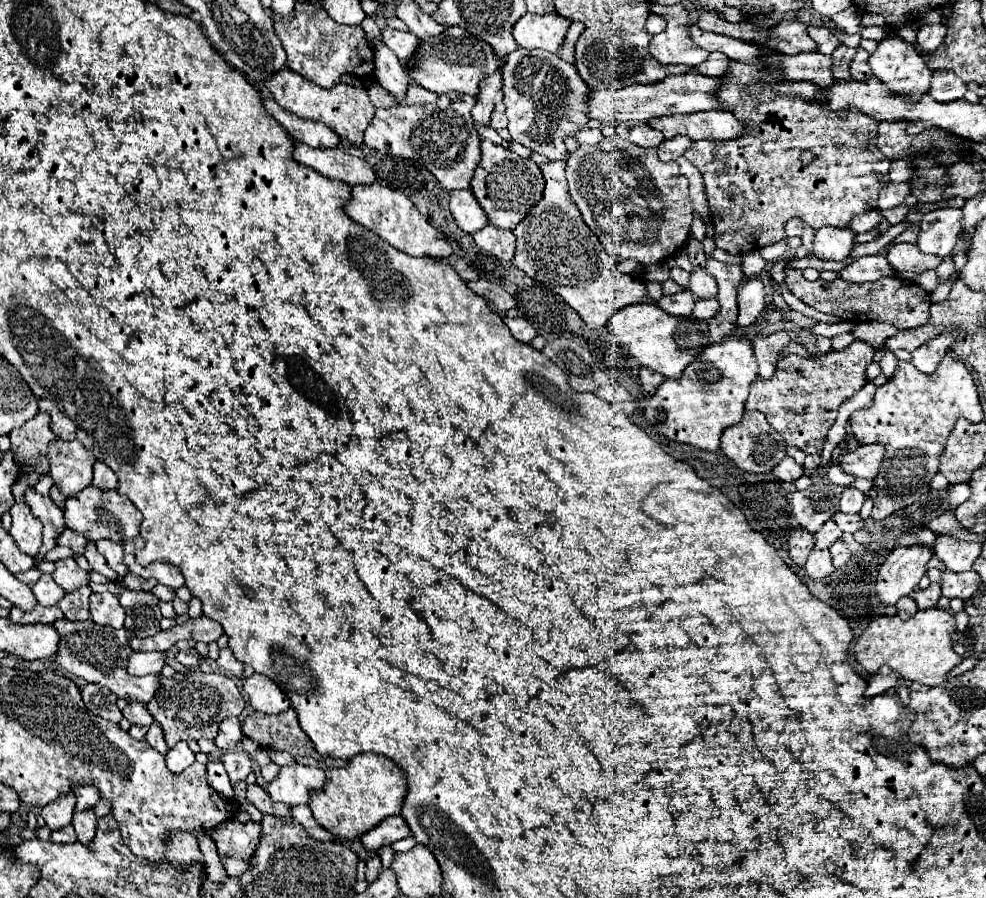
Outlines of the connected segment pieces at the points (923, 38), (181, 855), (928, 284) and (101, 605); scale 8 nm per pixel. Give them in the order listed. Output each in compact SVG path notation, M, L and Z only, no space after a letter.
M936 23L936 25L922 25L918 29L918 35L916 35L916 43L922 51L934 51L942 41L944 41L944 35L946 35L946 27L942 23Z
M172 831L166 837L166 853L164 857L178 869L190 867L196 861L204 861L196 837L192 833L184 833L184 831Z
M926 271L926 273L920 273L920 275L916 277L916 283L918 283L920 287L924 287L928 293L932 293L932 291L938 287L938 277L936 277L934 271Z
M108 591L90 595L90 613L98 625L108 625L114 629L124 627L124 609L120 607L118 597Z

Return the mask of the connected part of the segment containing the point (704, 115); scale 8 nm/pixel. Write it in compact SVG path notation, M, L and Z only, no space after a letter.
M722 109L698 111L686 115L682 113L662 115L662 117L652 117L646 123L662 131L666 139L672 139L674 135L686 135L692 141L698 139L728 141L744 133L744 123L740 123L730 111L722 111Z

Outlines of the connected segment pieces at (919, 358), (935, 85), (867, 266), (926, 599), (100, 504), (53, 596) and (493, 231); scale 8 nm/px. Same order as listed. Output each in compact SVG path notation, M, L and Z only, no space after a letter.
M940 335L940 337L928 341L924 347L918 347L916 351L912 351L914 367L922 373L934 373L938 363L950 349L950 345L952 345L952 335Z
M952 71L932 73L932 85L928 91L928 95L932 95L932 99L950 103L950 101L962 99L964 93L966 93L966 83L958 75L952 75Z
M884 255L856 259L852 265L840 271L840 277L846 281L874 281L886 275L894 275L894 269Z
M930 583L928 589L922 589L922 591L914 593L912 597L918 603L918 609L920 611L922 609L932 609L932 607L936 607L938 597L940 597L940 583Z
M88 485L78 495L66 497L64 503L64 521L66 527L72 531L80 531L90 541L96 539L110 539L110 541L128 541L140 533L142 513L128 501L128 497L120 495L118 491L102 491L94 485Z
M42 573L38 583L32 587L32 593L34 593L36 601L42 603L42 605L56 605L64 597L64 589L58 587L54 583L54 579L46 573Z
M486 225L484 229L472 233L472 239L482 251L498 257L500 261L512 261L514 247L516 247L514 245L516 239L514 239L512 231L498 229L494 225Z

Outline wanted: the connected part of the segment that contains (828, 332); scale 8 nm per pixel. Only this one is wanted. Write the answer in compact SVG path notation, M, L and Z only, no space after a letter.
M817 322L812 329L812 332L816 335L822 335L827 338L832 338L838 334L844 332L852 332L854 329L855 323L854 322L840 322L835 324L827 324L824 322Z

